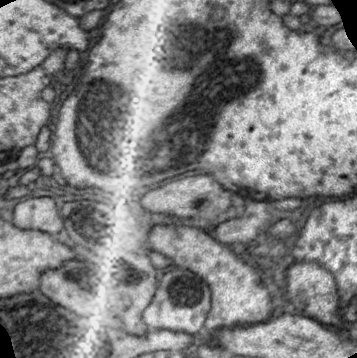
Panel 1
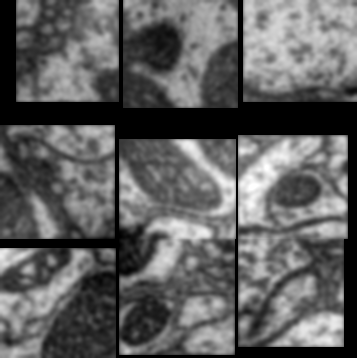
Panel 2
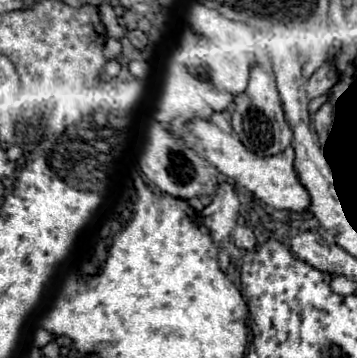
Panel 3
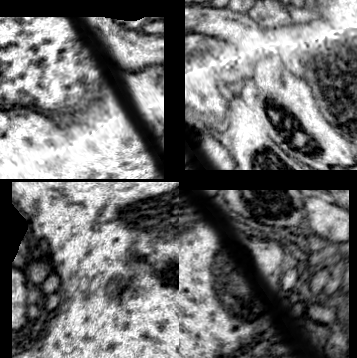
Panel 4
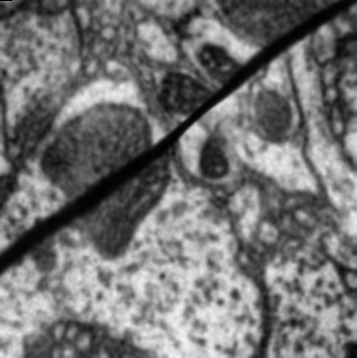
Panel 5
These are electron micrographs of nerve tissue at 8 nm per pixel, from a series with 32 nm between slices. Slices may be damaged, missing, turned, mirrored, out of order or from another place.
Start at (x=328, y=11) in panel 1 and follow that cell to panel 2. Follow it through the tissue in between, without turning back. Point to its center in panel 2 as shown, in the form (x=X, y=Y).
(x=22, y=38)

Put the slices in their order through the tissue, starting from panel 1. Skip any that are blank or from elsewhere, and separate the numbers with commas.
1, 2, 3, 4, 5

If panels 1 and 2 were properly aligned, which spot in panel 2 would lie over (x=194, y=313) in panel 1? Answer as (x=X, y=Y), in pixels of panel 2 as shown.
(x=287, y=212)

